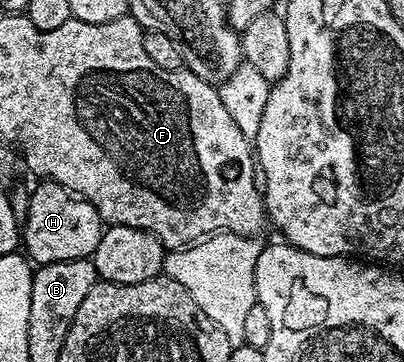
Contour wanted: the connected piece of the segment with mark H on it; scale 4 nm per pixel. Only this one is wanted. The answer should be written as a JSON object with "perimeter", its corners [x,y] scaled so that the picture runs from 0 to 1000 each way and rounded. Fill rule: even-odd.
{"perimeter":[[[109,497],[82,525],[69,588],[54,597],[54,685],[92,732],[215,718],[235,710],[250,638],[248,594],[220,552],[171,530],[151,508]]]}

